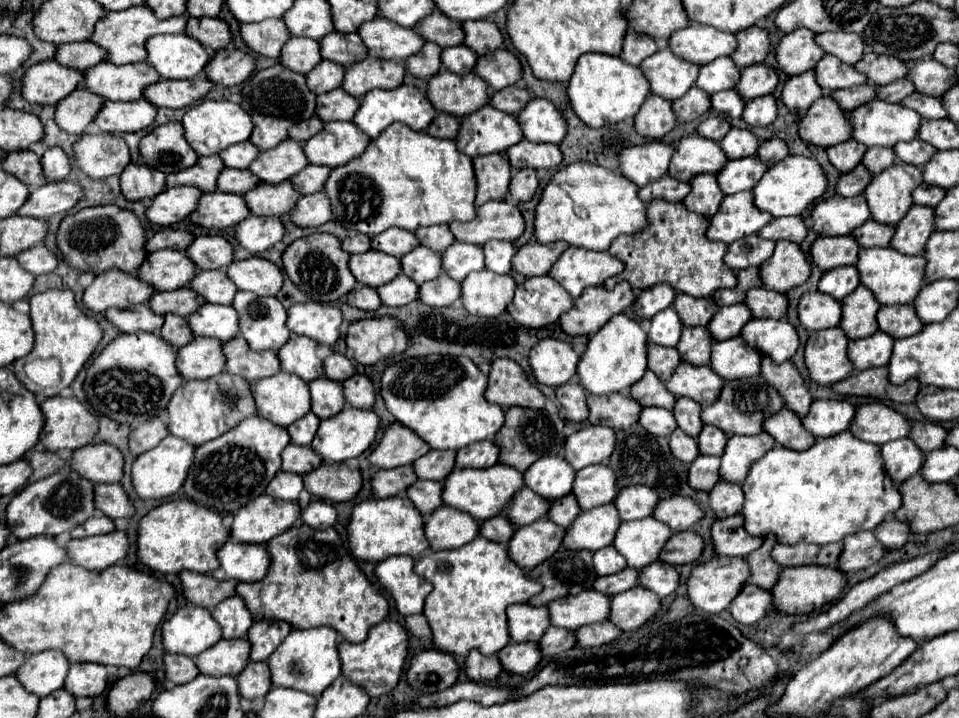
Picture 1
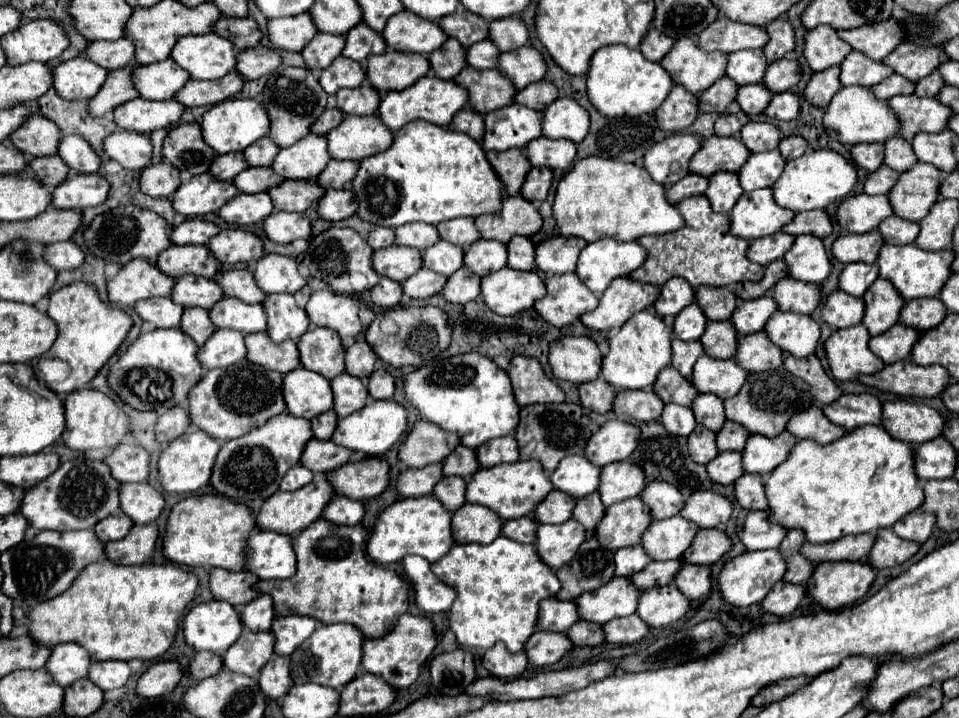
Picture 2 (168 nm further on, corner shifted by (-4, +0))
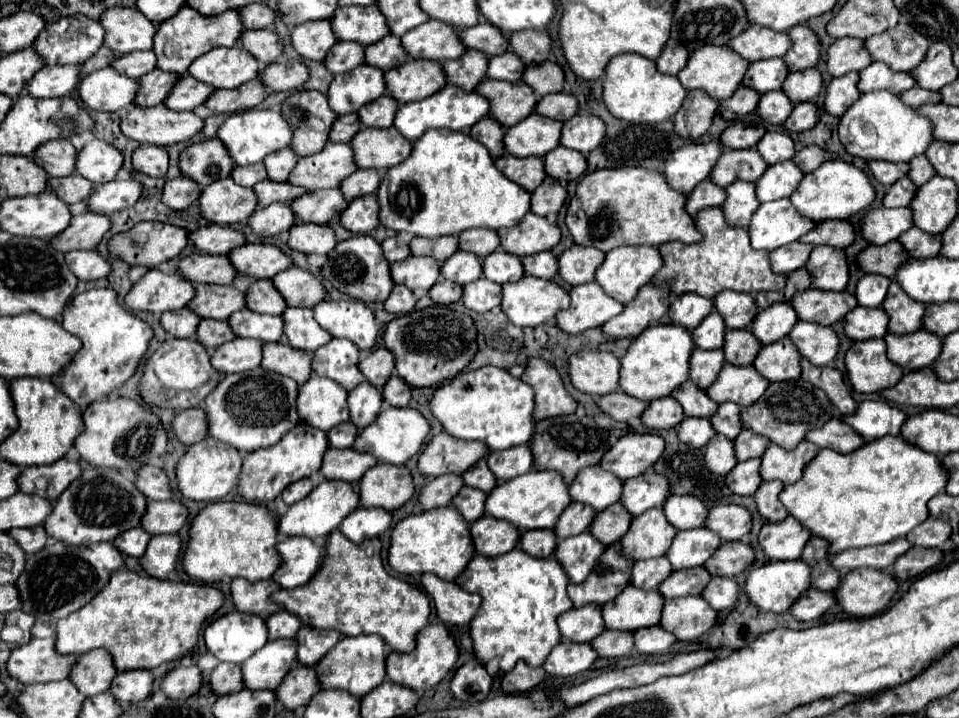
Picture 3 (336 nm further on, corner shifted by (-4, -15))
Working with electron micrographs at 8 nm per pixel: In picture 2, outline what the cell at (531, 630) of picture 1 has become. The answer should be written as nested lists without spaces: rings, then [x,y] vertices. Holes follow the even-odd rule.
[[[545,598],[539,602],[539,624],[537,630],[565,632],[579,620],[575,602],[563,602],[557,598]]]

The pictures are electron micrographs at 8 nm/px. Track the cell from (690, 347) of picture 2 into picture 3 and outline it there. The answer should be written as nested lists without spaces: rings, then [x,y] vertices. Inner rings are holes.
[[[695,347],[691,355],[689,379],[695,381],[701,389],[707,389],[717,379],[723,363],[725,363],[725,353],[721,349],[705,351],[705,349]]]

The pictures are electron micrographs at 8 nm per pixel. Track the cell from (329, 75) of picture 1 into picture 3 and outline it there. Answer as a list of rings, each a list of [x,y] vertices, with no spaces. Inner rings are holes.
[[[359,65],[347,73],[339,73],[335,75],[331,87],[329,87],[329,93],[327,93],[327,99],[329,99],[329,107],[339,113],[339,115],[345,115],[349,111],[343,111],[343,109],[359,109],[375,99],[379,99],[383,93],[385,93],[385,71],[379,69],[379,67],[371,67],[371,65]]]

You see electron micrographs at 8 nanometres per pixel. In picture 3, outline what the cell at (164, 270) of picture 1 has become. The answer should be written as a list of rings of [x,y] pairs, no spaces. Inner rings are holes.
[[[199,253],[185,257],[179,263],[179,273],[193,283],[217,283],[217,285],[229,285],[237,275],[229,255],[199,255]]]

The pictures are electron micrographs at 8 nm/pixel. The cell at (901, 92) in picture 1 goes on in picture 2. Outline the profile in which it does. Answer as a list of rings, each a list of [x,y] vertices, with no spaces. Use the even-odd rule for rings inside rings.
[[[931,72],[931,76],[925,76],[923,80],[915,82],[915,96],[923,96],[923,98],[937,96],[941,86],[943,86],[941,76],[937,72]]]

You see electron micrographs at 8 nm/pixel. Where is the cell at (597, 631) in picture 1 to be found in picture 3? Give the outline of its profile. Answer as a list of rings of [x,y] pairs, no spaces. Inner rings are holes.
[[[659,625],[635,631],[635,651],[639,653],[663,653],[673,643],[677,643],[675,635],[671,635]]]

